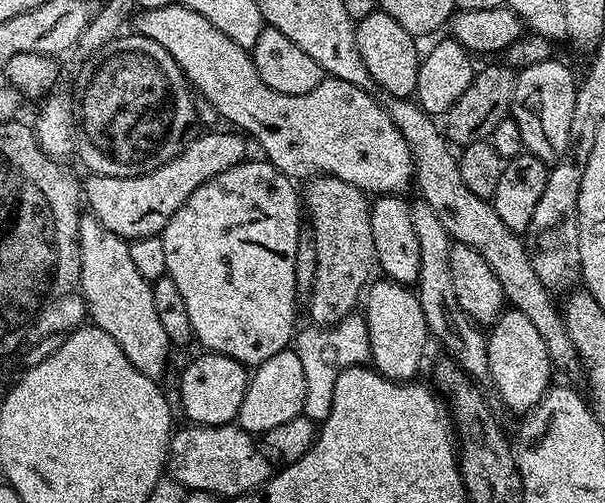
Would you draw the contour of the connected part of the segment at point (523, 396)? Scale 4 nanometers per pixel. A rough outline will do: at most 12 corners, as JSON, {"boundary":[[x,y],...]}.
{"boundary":[[507,308],[489,327],[489,381],[518,416],[552,385],[544,336]]}

